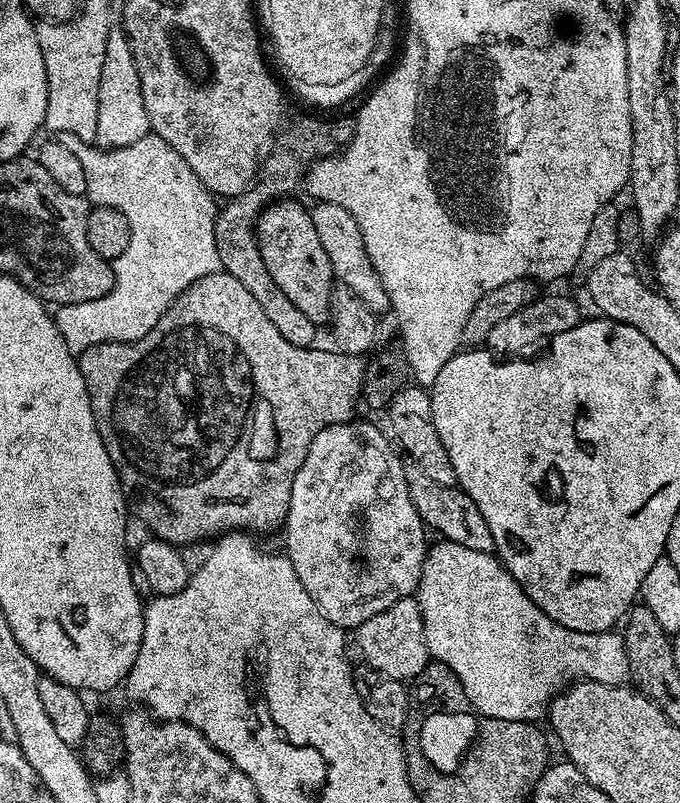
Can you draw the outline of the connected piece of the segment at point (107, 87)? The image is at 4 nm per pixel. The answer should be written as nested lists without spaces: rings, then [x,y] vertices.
[[[114,26],[106,42],[106,62],[102,62],[102,82],[98,82],[98,130],[95,143],[103,149],[130,146],[149,134],[148,115],[142,102],[142,82],[138,82],[138,70],[134,66],[134,58],[130,50],[130,42],[119,27]]]

